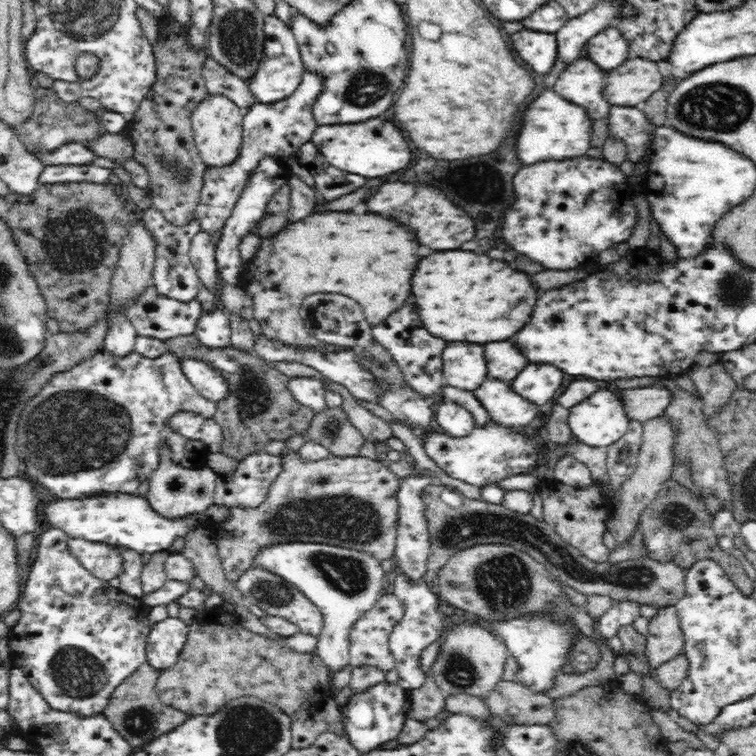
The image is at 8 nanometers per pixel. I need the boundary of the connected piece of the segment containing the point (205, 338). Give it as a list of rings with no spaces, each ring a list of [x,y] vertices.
[[[218,307],[199,318],[195,333],[205,346],[218,350],[231,348],[231,317]]]

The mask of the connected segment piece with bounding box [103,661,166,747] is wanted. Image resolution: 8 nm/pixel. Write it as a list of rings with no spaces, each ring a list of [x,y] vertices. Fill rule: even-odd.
[[[146,661],[122,684],[118,685],[103,713],[114,725],[114,728],[130,741],[132,746],[144,746],[154,739],[157,734],[158,717],[166,705],[162,702],[157,691],[159,672]]]

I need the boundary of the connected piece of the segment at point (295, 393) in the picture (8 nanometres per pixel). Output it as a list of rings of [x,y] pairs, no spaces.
[[[290,377],[287,384],[294,400],[304,405],[314,414],[328,412],[326,404],[326,389],[322,381],[314,377]]]

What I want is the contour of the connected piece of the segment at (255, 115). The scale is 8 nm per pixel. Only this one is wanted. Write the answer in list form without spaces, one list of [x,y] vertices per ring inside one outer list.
[[[305,74],[298,89],[289,98],[276,104],[255,103],[254,105],[245,108],[242,124],[242,144],[238,150],[238,154],[236,154],[236,158],[234,158],[232,162],[228,162],[228,164],[218,164],[218,166],[205,164],[204,166],[199,206],[198,210],[196,210],[196,219],[199,220],[201,228],[218,235],[221,228],[225,225],[225,222],[230,218],[238,200],[240,200],[242,192],[244,192],[250,177],[260,166],[260,162],[265,158],[278,159],[282,157],[292,157],[294,150],[300,146],[300,143],[313,138],[314,132],[316,132],[318,128],[318,124],[314,121],[312,106],[322,91],[321,83],[322,80],[318,76],[315,76],[314,74]]]

